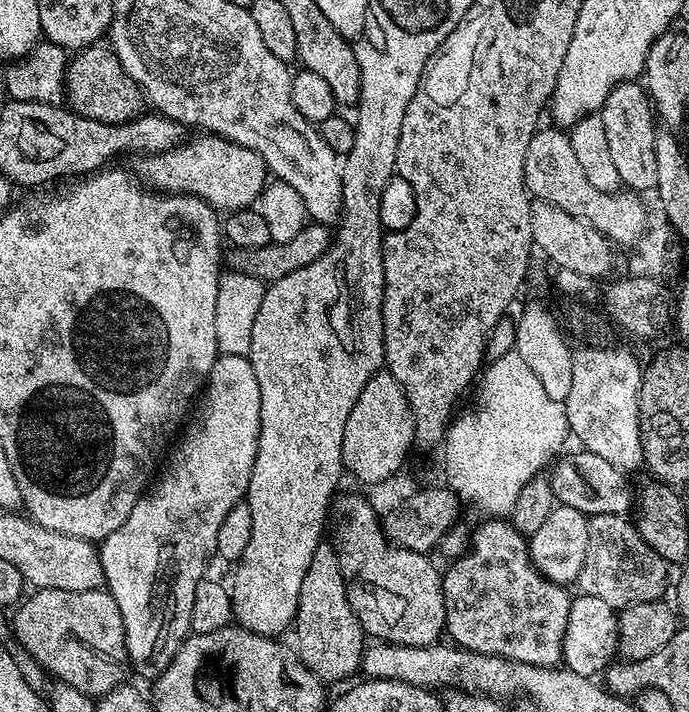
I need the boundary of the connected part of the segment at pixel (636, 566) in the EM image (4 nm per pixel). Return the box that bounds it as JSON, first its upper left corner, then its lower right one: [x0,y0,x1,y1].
[578,514,670,610]

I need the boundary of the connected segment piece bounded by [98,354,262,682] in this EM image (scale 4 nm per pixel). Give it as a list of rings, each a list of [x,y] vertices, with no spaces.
[[[217,355],[202,395],[187,421],[188,429],[186,424],[184,437],[176,453],[169,458],[160,481],[157,484],[155,481],[145,491],[134,510],[130,510],[130,518],[126,518],[114,534],[99,541],[104,582],[122,614],[124,649],[128,651],[131,671],[136,671],[147,682],[155,681],[162,670],[170,666],[174,654],[178,654],[182,642],[190,634],[194,590],[198,582],[205,579],[204,567],[208,559],[213,559],[222,518],[226,518],[226,514],[230,514],[230,510],[248,495],[248,483],[258,450],[261,406],[258,378],[254,378],[254,366],[248,357]]]

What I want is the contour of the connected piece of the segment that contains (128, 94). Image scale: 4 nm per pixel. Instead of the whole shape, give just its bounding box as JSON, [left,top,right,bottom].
[64,46,146,123]

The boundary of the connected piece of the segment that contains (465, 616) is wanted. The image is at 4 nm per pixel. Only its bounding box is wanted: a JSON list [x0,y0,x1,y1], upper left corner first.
[443,519,572,668]

